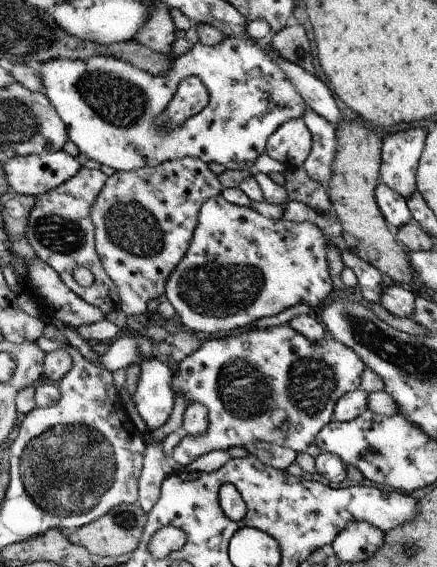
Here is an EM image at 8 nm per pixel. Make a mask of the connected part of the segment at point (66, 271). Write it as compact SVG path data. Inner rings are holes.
M80 167L74 176L56 188L35 197L35 205L27 216L25 237L34 254L42 262L56 271L62 282L89 305L99 308L104 314L117 306L117 288L104 272L95 251L93 224L90 220L90 207L100 192L107 176L99 170ZM77 266L87 268L93 276L93 284L81 286L72 277Z

